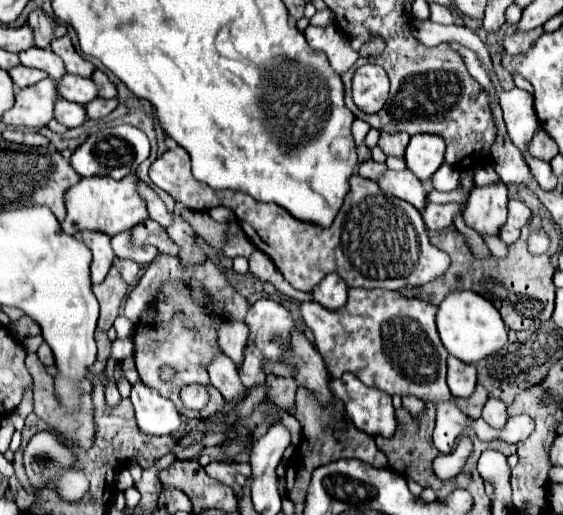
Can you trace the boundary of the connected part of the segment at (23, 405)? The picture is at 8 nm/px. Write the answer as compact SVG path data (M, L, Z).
M27 389L27 393L23 395L22 401L17 407L17 410L21 416L26 418L33 411L33 406L33 391L31 389Z

